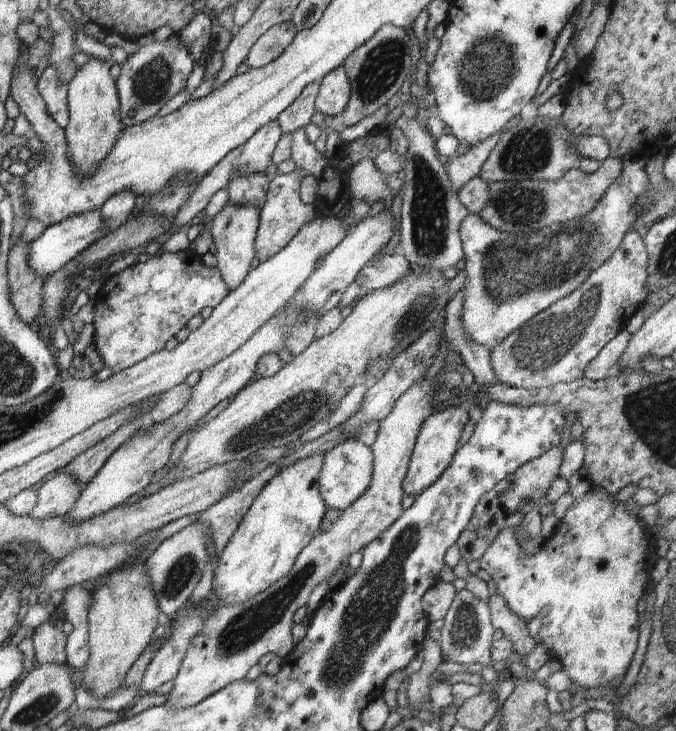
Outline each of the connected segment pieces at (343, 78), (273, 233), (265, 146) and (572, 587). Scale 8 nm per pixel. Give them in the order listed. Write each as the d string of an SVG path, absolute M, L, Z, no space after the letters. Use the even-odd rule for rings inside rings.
M339 67L320 81L319 94L315 101L316 111L328 117L343 114L347 108L351 85L344 68Z
M298 168L289 174L277 176L269 182L269 190L263 210L259 212L259 228L254 240L255 254L260 263L273 258L283 250L290 240L300 231L303 225L317 218L313 205L306 205L299 198L301 177Z
M277 121L260 128L242 146L241 154L234 160L233 170L242 175L265 173L282 136Z
M592 486L592 489L582 498L582 500L575 500L572 506L567 510L566 515L562 518L557 526L555 532L545 540L542 549L535 556L525 556L522 550L518 547L516 538L514 537L513 530L506 528L499 533L499 536L495 539L495 542L488 548L487 552L484 552L484 556L480 558L479 568L485 570L490 574L492 580L498 587L499 594L505 599L506 605L514 612L520 619L528 622L531 618L538 615L542 608L548 608L548 614L542 621L542 627L539 635L542 637L542 644L548 650L549 654L556 658L563 667L563 672L567 673L570 681L576 684L582 689L601 688L614 682L616 678L625 676L634 654L638 648L639 640L639 628L640 618L637 612L637 603L642 596L646 596L650 589L650 578L648 578L648 550L650 550L650 544L648 540L648 534L646 530L640 527L640 523L637 517L630 516L629 512L625 509L624 504L614 504L610 495L604 490L599 488L599 492L596 492L596 488Z

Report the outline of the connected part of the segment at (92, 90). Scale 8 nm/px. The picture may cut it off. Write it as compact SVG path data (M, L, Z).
M91 59L78 69L72 81L67 85L67 106L69 109L69 124L64 128L68 144L68 153L71 164L79 173L93 173L99 163L112 151L120 132L124 126L121 124L120 104L116 82L112 78L111 64L101 60Z

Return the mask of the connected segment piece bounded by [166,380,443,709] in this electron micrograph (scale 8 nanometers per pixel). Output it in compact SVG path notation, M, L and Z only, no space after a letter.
M423 380L422 383L416 382L403 396L400 396L392 408L392 412L384 421L380 422L380 432L378 432L376 442L370 447L373 455L373 472L369 488L351 506L342 511L342 515L330 526L330 530L318 532L312 538L310 544L296 558L294 567L287 576L246 603L212 608L209 618L192 640L185 653L185 658L181 661L179 674L173 681L174 687L168 694L166 705L171 705L176 709L195 706L202 700L208 699L208 696L222 691L228 684L245 680L250 668L258 664L262 656L276 654L284 660L288 654L292 653L295 648L291 632L294 614L299 608L307 606L314 588L329 577L331 578L344 561L348 562L352 554L361 552L368 544L378 539L378 536L391 528L392 524L395 524L395 521L405 512L402 508L402 500L406 496L403 490L403 481L409 468L410 457L414 453L421 425L426 421L424 408L428 404L432 406L434 395L438 395L439 398L443 397L435 389L435 384Z

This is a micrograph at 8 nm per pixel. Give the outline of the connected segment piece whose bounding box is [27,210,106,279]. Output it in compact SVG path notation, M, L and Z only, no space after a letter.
M99 210L69 217L46 228L39 238L28 245L27 264L36 277L46 279L61 270L68 262L76 259L102 236L106 236L106 234L103 232L103 221Z

